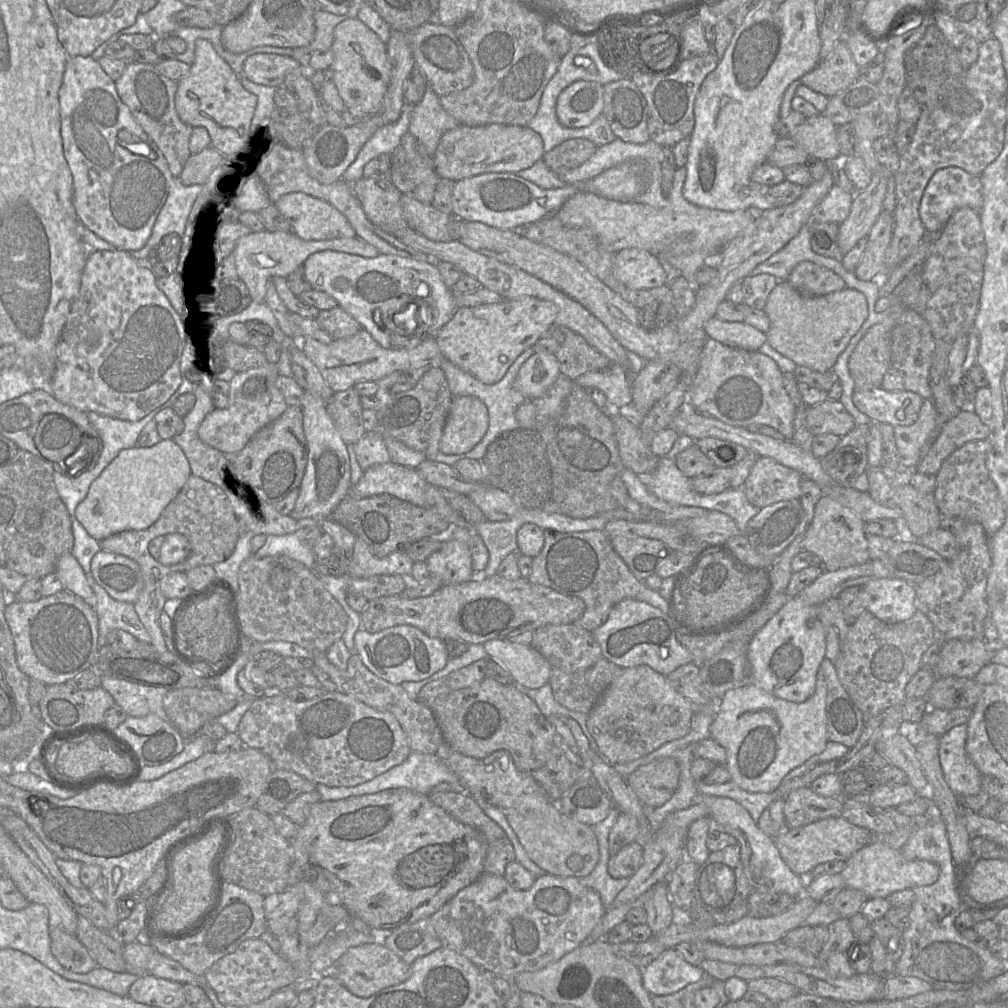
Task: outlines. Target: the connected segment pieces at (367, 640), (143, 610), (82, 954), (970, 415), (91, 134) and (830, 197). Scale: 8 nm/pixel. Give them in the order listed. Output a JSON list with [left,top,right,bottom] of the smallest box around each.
[[354,625,448,685],[99,475,239,652],[50,930,98,974],[915,408,990,475],[58,56,172,252],[813,184,854,224]]

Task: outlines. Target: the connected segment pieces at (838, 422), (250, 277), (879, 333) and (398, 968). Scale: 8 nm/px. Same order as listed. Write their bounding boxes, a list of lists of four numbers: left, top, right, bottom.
[[806,400,856,437],[232,231,380,301],[848,302,923,427],[332,942,412,997]]

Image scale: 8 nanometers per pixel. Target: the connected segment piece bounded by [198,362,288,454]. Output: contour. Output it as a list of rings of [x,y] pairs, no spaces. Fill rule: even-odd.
[[[269,362],[236,372],[229,382],[228,406],[224,409],[213,408],[205,416],[199,426],[198,437],[224,454],[242,450],[256,433],[281,416],[288,407],[282,392],[275,385],[278,375],[278,365]]]

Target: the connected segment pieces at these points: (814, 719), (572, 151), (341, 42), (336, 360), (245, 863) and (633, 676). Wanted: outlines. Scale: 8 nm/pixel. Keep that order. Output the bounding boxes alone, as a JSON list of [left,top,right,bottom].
[[710,667,826,793],[542,138,597,174],[329,17,391,117],[302,329,440,392],[223,807,294,896],[587,665,696,763]]

